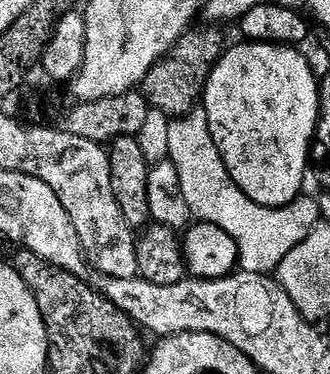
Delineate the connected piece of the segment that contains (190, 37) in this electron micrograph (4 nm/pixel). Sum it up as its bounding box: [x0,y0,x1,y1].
[143,25,227,120]

